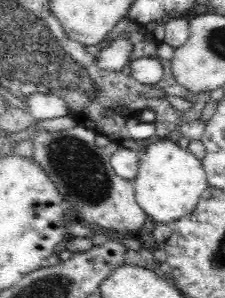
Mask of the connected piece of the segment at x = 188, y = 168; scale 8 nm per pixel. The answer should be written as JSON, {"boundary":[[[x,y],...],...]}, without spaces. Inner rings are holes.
{"boundary":[[[162,138],[140,150],[139,168],[133,188],[138,204],[153,223],[169,224],[173,219],[190,214],[208,186],[201,160],[186,148],[185,142]]]}

